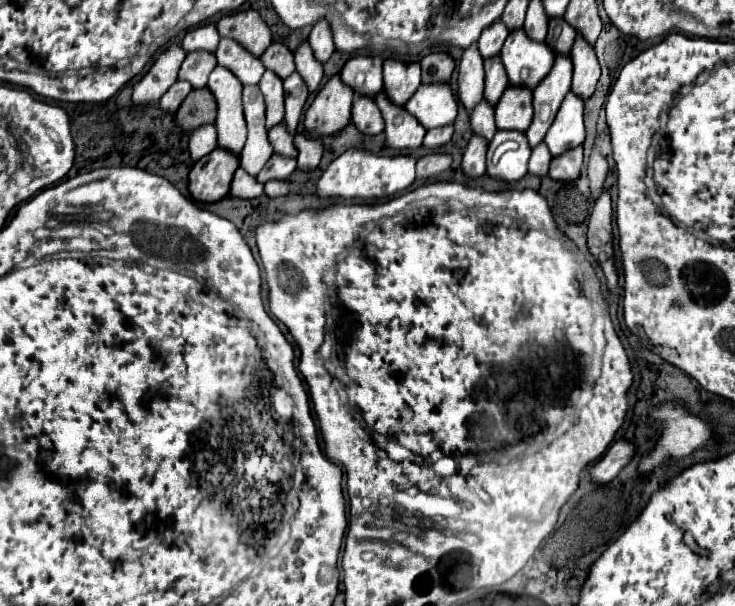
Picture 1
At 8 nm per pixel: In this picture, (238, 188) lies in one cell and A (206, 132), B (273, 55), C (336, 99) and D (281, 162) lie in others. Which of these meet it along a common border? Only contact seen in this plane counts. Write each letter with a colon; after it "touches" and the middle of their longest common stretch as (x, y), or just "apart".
A: apart
B: apart
C: apart
D: touches (258, 179)

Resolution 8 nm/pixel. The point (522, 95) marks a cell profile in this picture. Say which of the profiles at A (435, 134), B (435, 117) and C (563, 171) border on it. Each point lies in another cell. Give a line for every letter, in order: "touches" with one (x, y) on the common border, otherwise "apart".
A: apart
B: apart
C: apart

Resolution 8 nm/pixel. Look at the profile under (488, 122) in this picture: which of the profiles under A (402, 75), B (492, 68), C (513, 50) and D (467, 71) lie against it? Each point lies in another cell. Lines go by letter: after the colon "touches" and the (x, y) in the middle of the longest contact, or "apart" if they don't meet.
A: apart
B: touches (489, 101)
C: apart
D: touches (476, 104)

